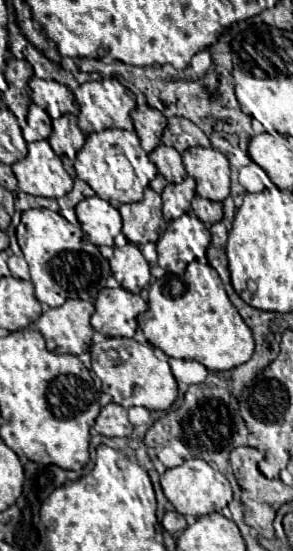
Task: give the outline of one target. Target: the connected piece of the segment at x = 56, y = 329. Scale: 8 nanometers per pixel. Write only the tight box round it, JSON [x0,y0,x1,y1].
[35,300,93,356]

